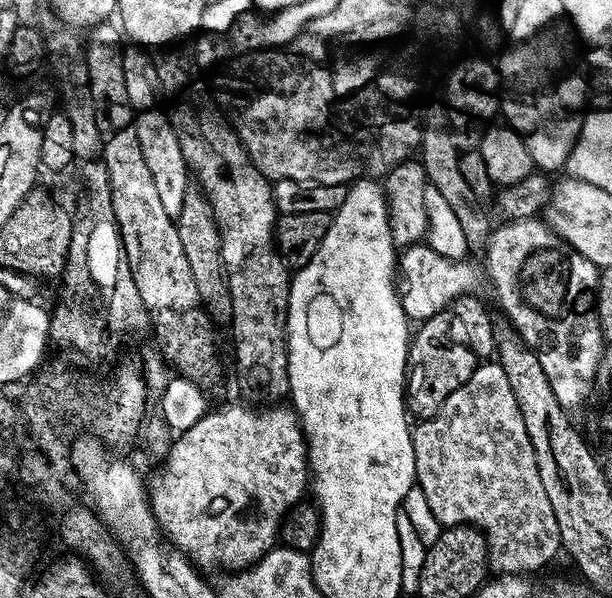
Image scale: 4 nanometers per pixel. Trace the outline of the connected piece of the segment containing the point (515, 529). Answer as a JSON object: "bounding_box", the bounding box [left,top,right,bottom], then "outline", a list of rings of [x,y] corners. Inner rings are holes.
{"bounding_box":[412,363,561,575],"outline":[[[498,363],[477,364],[470,379],[466,379],[466,383],[462,383],[462,387],[458,387],[458,391],[454,391],[450,395],[450,399],[446,399],[444,406],[434,416],[421,420],[413,428],[412,442],[414,443],[414,463],[416,464],[416,485],[422,491],[422,495],[426,495],[426,499],[430,503],[430,511],[434,511],[434,519],[438,519],[441,527],[471,525],[472,528],[479,529],[488,544],[488,563],[493,574],[532,575],[535,574],[535,569],[540,569],[547,561],[554,560],[556,552],[558,554],[561,552],[560,532],[558,523],[554,519],[554,507],[550,507],[546,487],[542,487],[542,475],[538,475],[534,447],[530,443],[530,435],[526,435],[526,423],[522,423],[522,411],[518,411],[518,399],[514,399],[514,391],[510,391],[510,379],[506,379],[506,371]]]}

